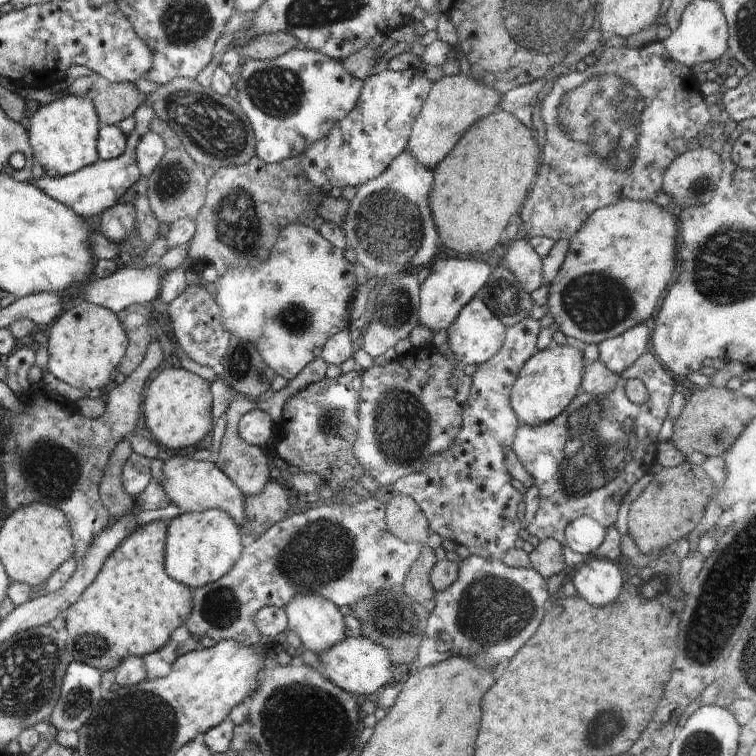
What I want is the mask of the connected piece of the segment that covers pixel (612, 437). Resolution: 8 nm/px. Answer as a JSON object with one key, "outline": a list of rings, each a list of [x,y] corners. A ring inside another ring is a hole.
{"outline":[[[651,350],[646,351],[636,362],[619,374],[614,390],[608,395],[592,395],[580,392],[572,402],[554,420],[544,424],[520,424],[516,429],[516,436],[512,441],[512,450],[516,454],[524,470],[534,478],[534,485],[539,490],[540,503],[534,520],[527,528],[531,536],[539,540],[554,538],[563,548],[563,557],[567,571],[587,563],[593,558],[602,558],[604,554],[580,554],[568,549],[565,538],[565,528],[579,516],[589,516],[596,519],[604,528],[616,524],[618,510],[624,502],[624,496],[632,485],[650,473],[652,466],[657,462],[659,443],[657,436],[664,419],[667,416],[671,396],[675,393],[676,379],[668,375],[658,358]],[[630,378],[640,378],[646,387],[649,399],[643,405],[631,403],[626,397],[624,387]]]}

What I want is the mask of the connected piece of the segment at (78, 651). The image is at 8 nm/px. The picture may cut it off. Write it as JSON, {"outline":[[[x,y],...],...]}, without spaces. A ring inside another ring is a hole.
{"outline":[[[164,520],[137,526],[127,540],[108,556],[96,580],[67,608],[62,636],[72,661],[96,667],[101,672],[115,670],[128,656],[143,657],[159,651],[170,642],[170,634],[188,620],[193,607],[192,589],[166,574],[166,539],[167,522]]]}

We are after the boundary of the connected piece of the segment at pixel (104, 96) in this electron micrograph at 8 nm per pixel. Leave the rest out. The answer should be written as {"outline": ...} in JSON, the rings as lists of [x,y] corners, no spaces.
{"outline":[[[94,74],[86,96],[97,104],[102,124],[117,125],[136,112],[145,95],[134,83],[108,82],[106,77]]]}

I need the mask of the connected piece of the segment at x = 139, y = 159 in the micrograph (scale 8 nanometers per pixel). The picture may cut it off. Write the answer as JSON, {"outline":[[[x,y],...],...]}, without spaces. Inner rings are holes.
{"outline":[[[145,132],[140,138],[136,145],[136,162],[143,181],[156,170],[167,150],[163,138],[155,132]]]}

